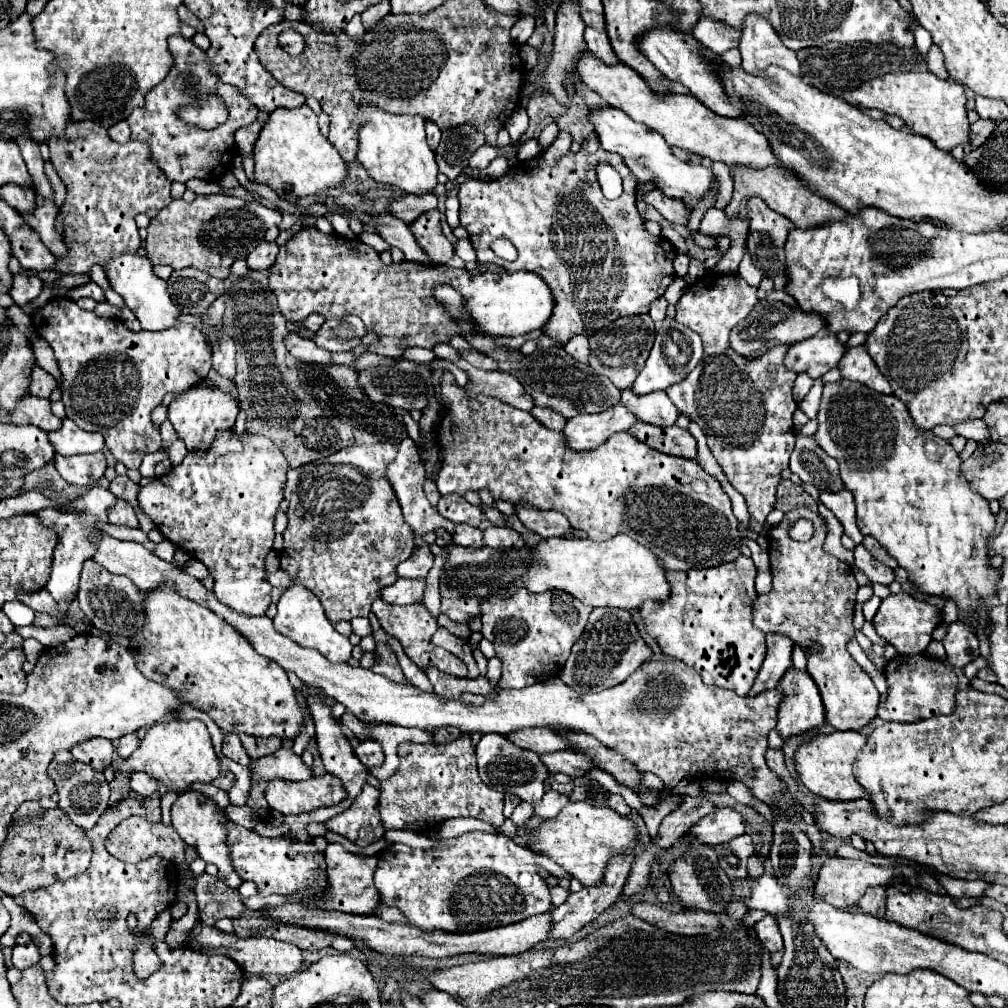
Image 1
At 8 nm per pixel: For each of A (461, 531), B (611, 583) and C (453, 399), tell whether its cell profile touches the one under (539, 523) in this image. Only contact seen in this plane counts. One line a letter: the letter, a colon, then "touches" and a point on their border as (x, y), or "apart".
A: apart
B: touches (553, 536)
C: touches (547, 510)

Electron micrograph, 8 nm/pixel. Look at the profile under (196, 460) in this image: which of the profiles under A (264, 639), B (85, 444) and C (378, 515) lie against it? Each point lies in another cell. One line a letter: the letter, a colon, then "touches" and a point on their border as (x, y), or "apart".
A: touches (232, 608)
B: apart
C: touches (284, 483)

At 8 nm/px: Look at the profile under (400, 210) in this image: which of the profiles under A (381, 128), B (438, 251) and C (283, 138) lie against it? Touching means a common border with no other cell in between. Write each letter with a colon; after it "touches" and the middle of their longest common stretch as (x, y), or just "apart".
A: touches (419, 194)
B: touches (422, 214)
C: apart

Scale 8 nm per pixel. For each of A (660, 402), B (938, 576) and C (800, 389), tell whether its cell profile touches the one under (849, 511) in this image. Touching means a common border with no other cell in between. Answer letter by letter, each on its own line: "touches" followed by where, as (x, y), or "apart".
A: apart
B: touches (855, 511)
C: apart

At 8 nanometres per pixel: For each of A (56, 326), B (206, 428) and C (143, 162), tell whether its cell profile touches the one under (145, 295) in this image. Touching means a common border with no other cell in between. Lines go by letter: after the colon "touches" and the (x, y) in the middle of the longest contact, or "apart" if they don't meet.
A: touches (159, 330)
B: apart
C: touches (119, 255)

